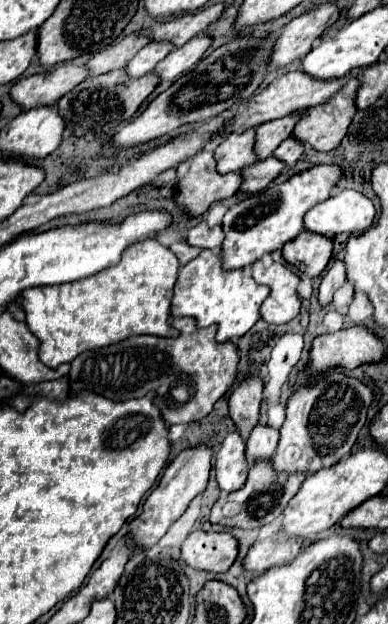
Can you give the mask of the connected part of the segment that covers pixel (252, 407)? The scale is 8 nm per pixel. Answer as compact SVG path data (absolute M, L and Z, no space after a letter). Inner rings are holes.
M259 375L245 377L229 397L229 413L237 425L237 431L247 437L259 421L259 407L263 401L263 379Z

